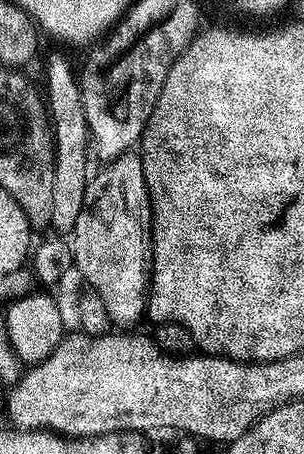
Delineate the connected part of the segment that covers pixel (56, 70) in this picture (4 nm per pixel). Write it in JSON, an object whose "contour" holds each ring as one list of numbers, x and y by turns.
{"contour":[[60,51,54,52,44,63,44,87,48,117,52,128,52,141,56,152,54,157,54,213,50,227,51,230,56,230,53,231,56,233,70,233,78,221,78,213,82,213,82,205,88,188,90,138,77,68,72,68,71,61]]}

